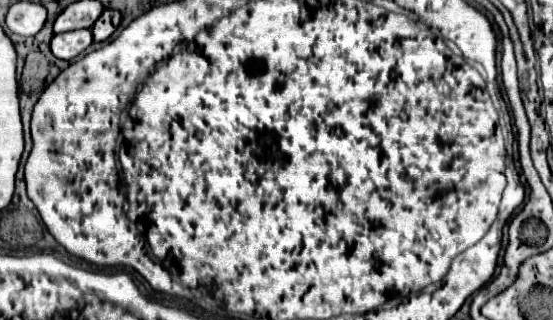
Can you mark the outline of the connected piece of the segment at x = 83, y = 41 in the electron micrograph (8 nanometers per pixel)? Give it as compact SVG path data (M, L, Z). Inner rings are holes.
M76 29L76 31L66 31L66 33L58 33L52 37L50 49L58 59L64 61L72 61L76 59L86 47L92 45L92 33L90 29Z

